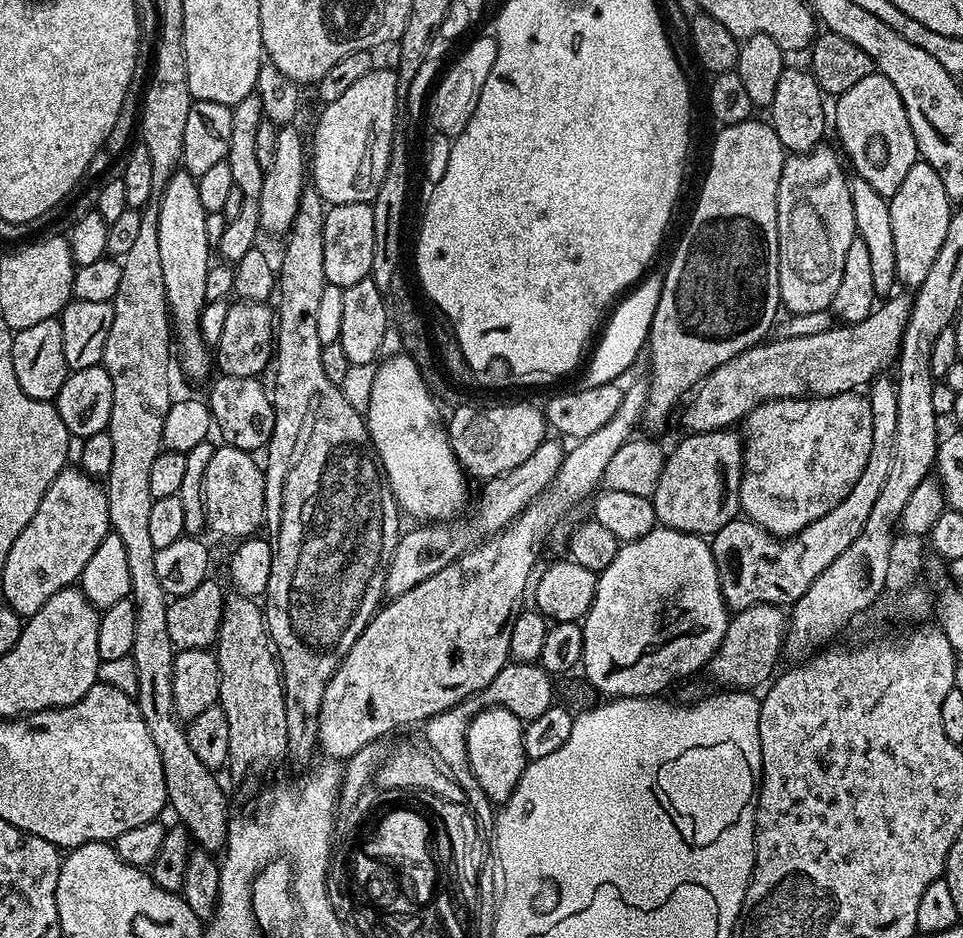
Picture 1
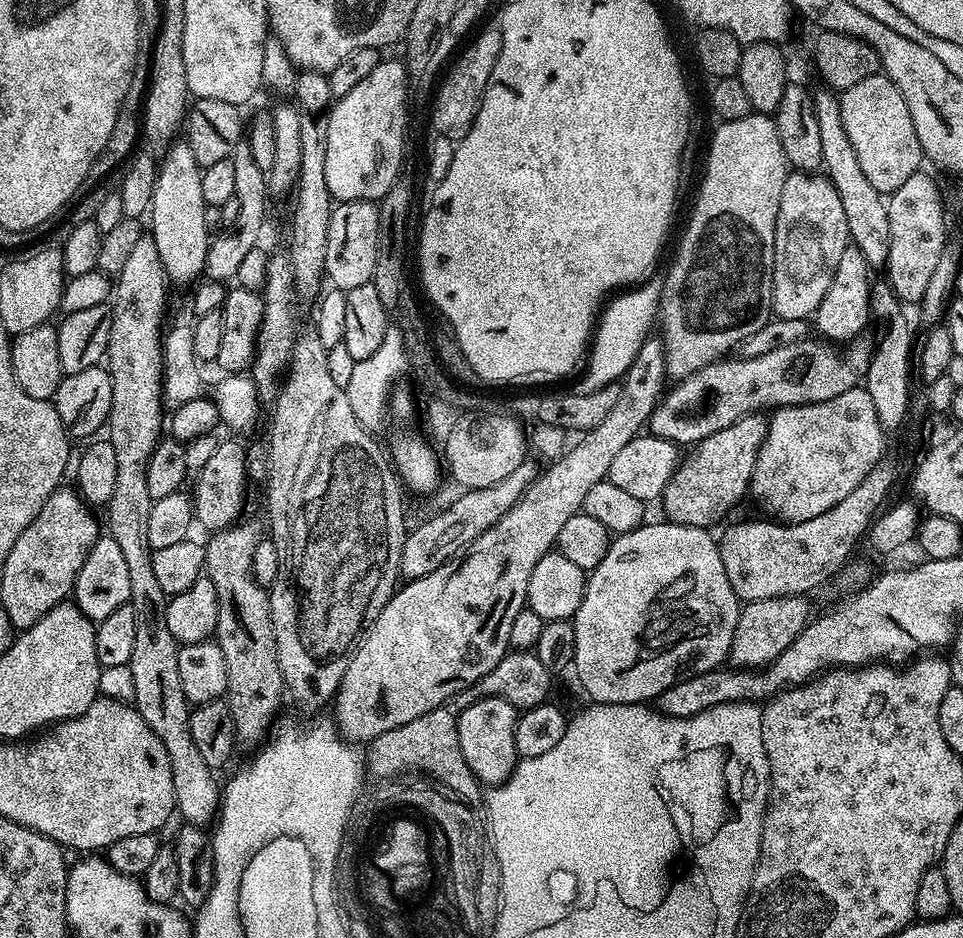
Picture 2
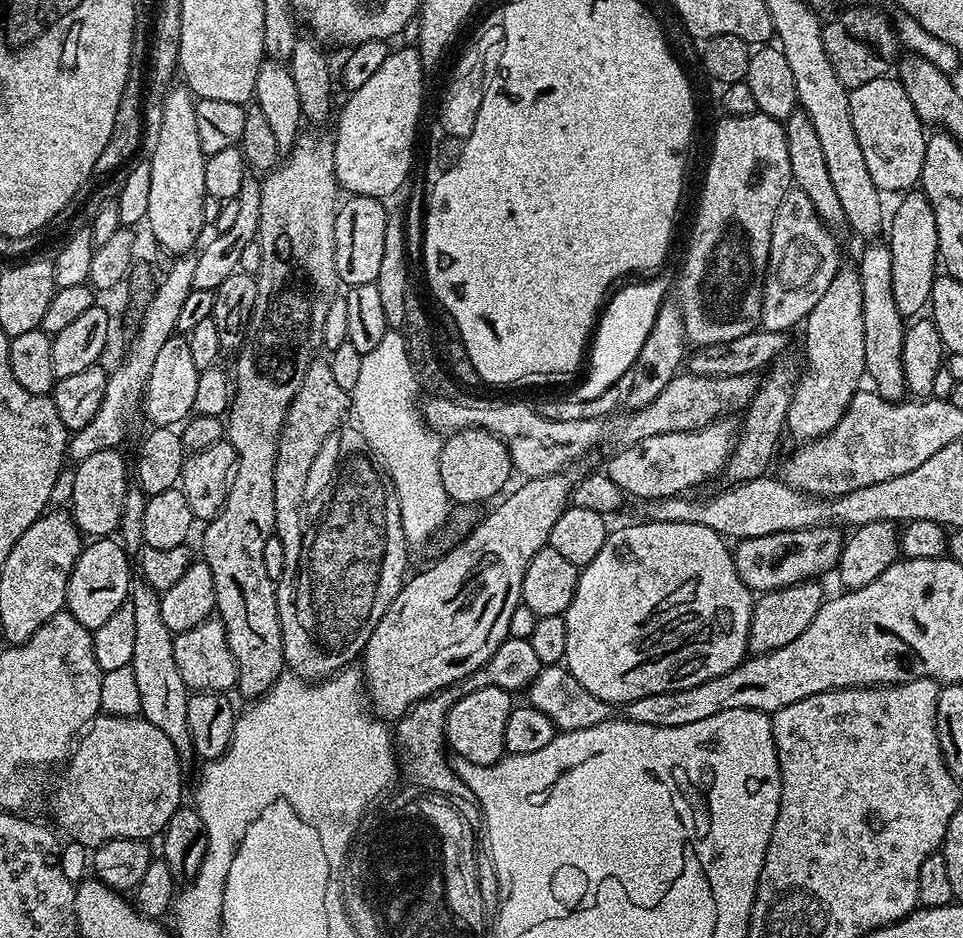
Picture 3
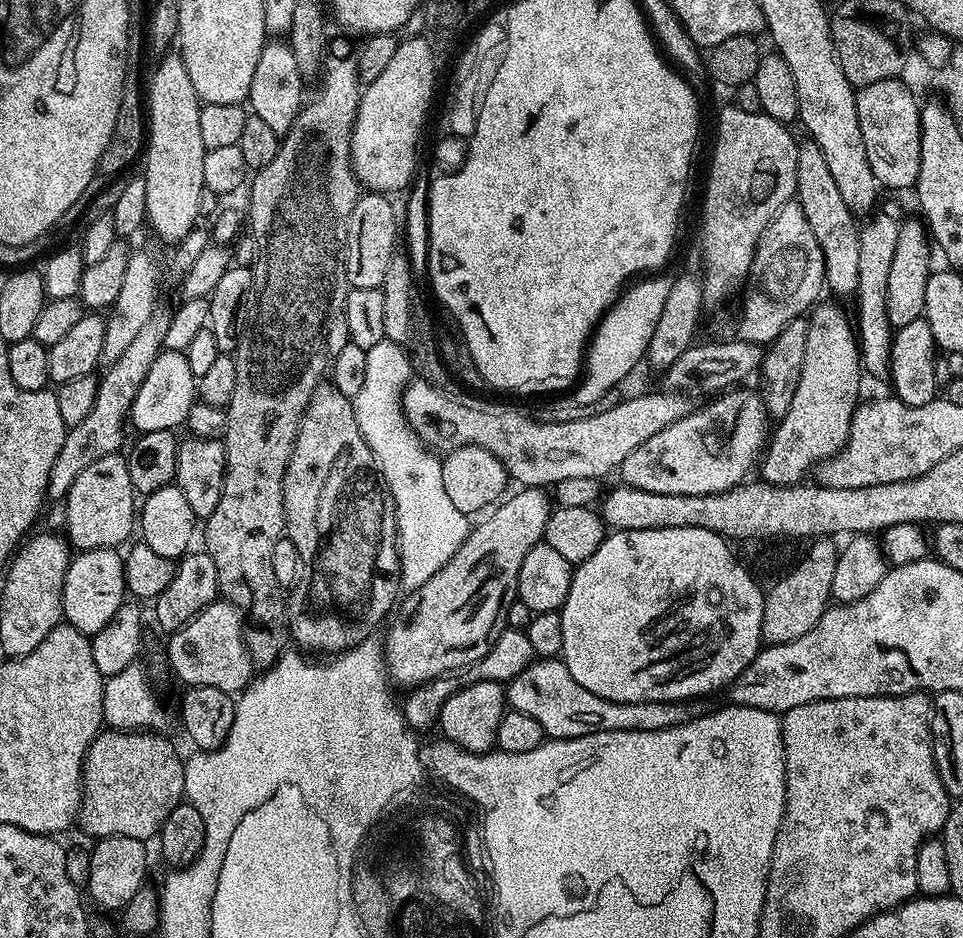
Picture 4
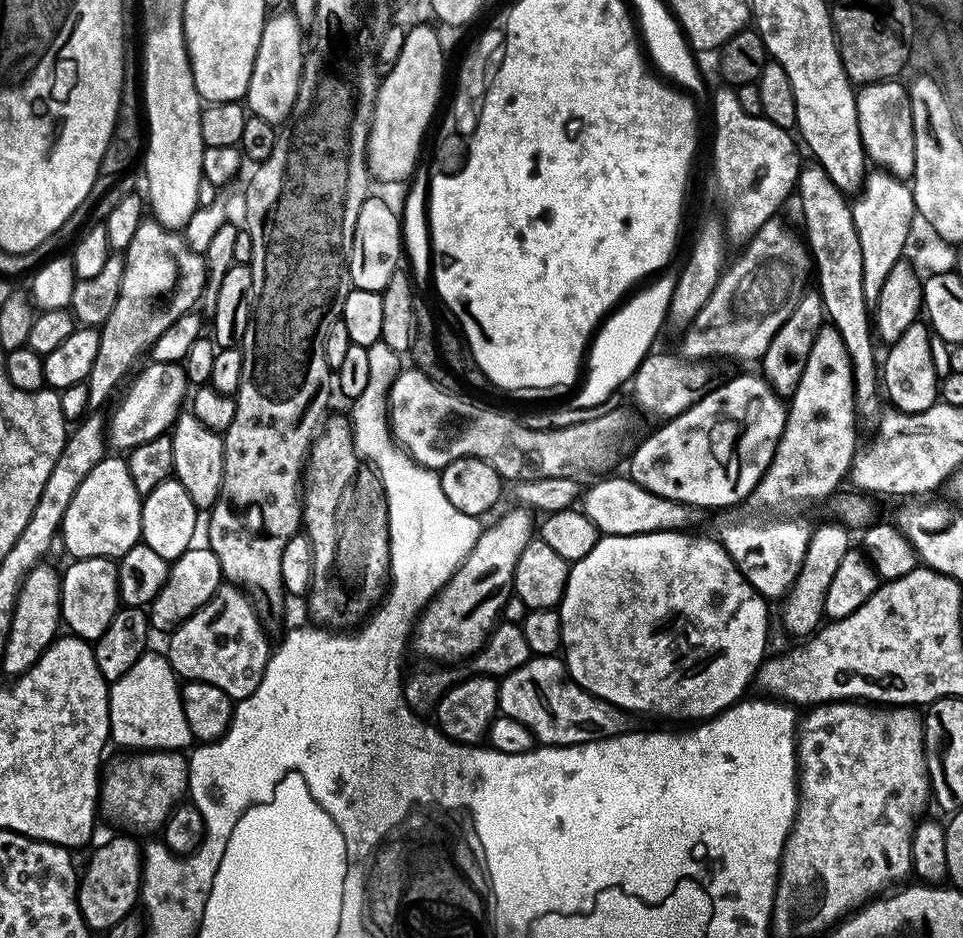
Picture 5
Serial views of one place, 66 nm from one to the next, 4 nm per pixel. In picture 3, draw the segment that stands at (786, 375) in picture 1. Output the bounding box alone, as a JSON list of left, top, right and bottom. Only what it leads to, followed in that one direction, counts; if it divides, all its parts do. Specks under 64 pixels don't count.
[627,374,758,444]

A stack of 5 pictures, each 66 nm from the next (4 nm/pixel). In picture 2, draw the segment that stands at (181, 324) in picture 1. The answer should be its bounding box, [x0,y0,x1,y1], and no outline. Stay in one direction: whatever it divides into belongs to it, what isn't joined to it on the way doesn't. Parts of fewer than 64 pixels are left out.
[150,142,210,281]

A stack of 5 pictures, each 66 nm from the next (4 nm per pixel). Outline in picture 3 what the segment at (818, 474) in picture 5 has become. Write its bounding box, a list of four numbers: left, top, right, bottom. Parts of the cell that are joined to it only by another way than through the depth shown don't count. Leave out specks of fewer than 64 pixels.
[787,266,866,442]

